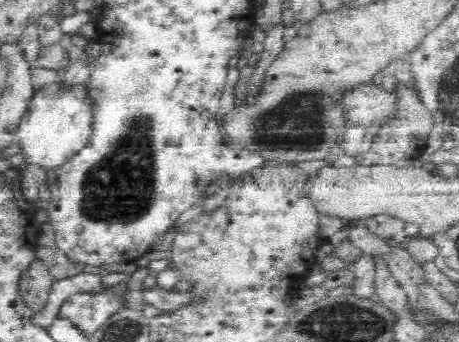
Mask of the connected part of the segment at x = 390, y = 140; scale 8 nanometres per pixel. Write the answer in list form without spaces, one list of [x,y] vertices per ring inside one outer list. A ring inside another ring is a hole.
[[[402,82],[396,83],[391,95],[395,98],[395,109],[385,118],[384,122],[372,129],[372,146],[357,158],[359,165],[392,164],[396,166],[412,166],[413,158],[418,158],[425,149],[426,137],[432,130],[431,116],[421,102],[415,86]]]

